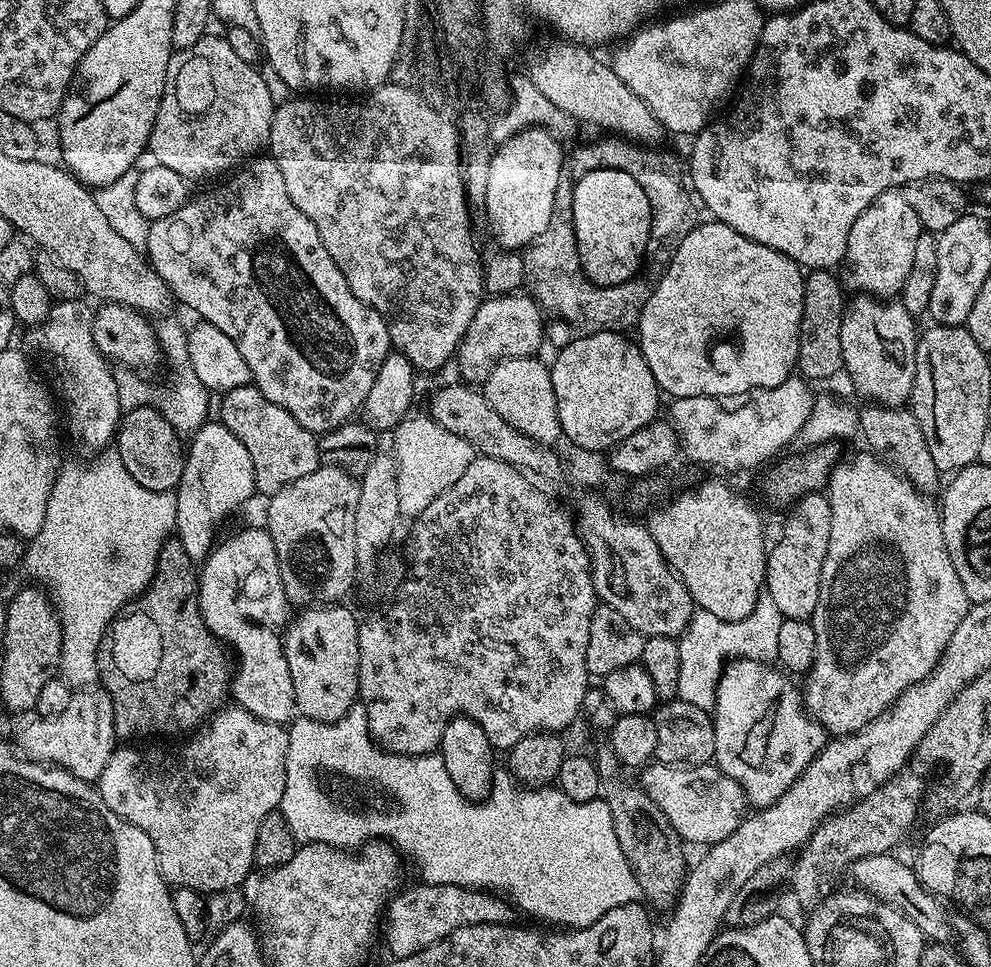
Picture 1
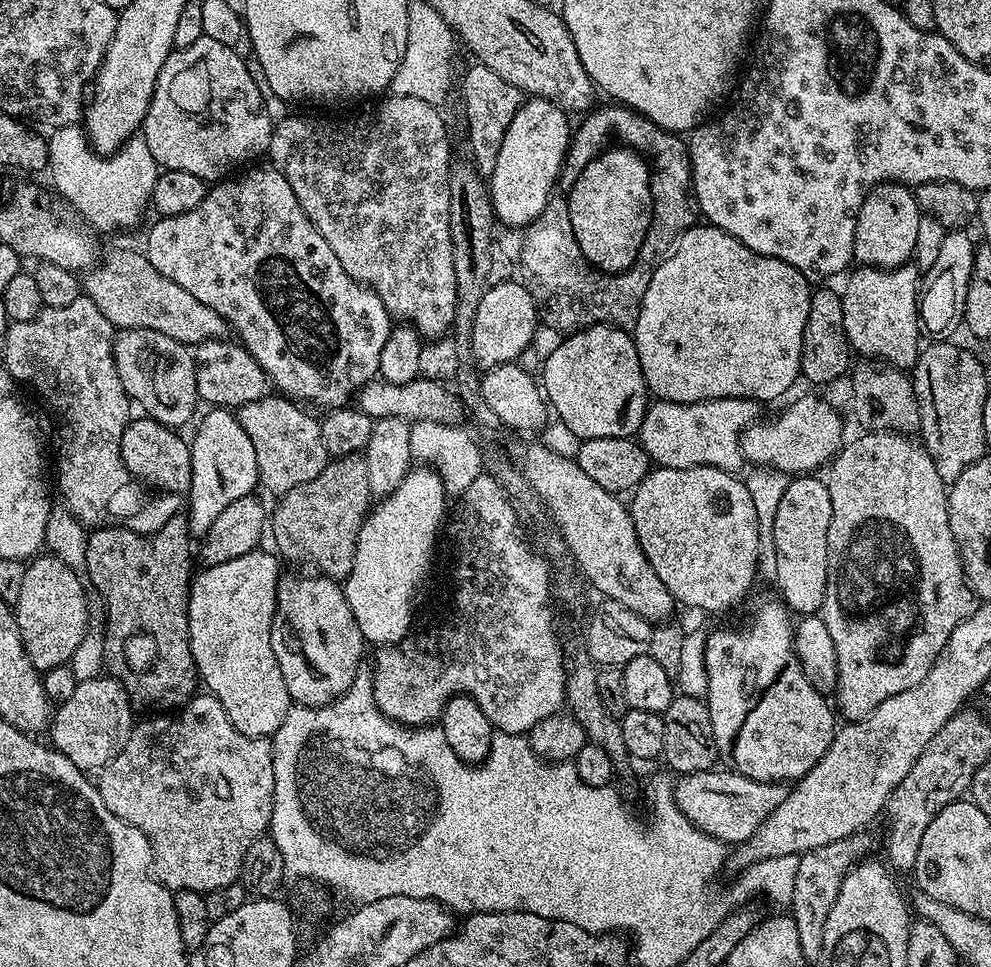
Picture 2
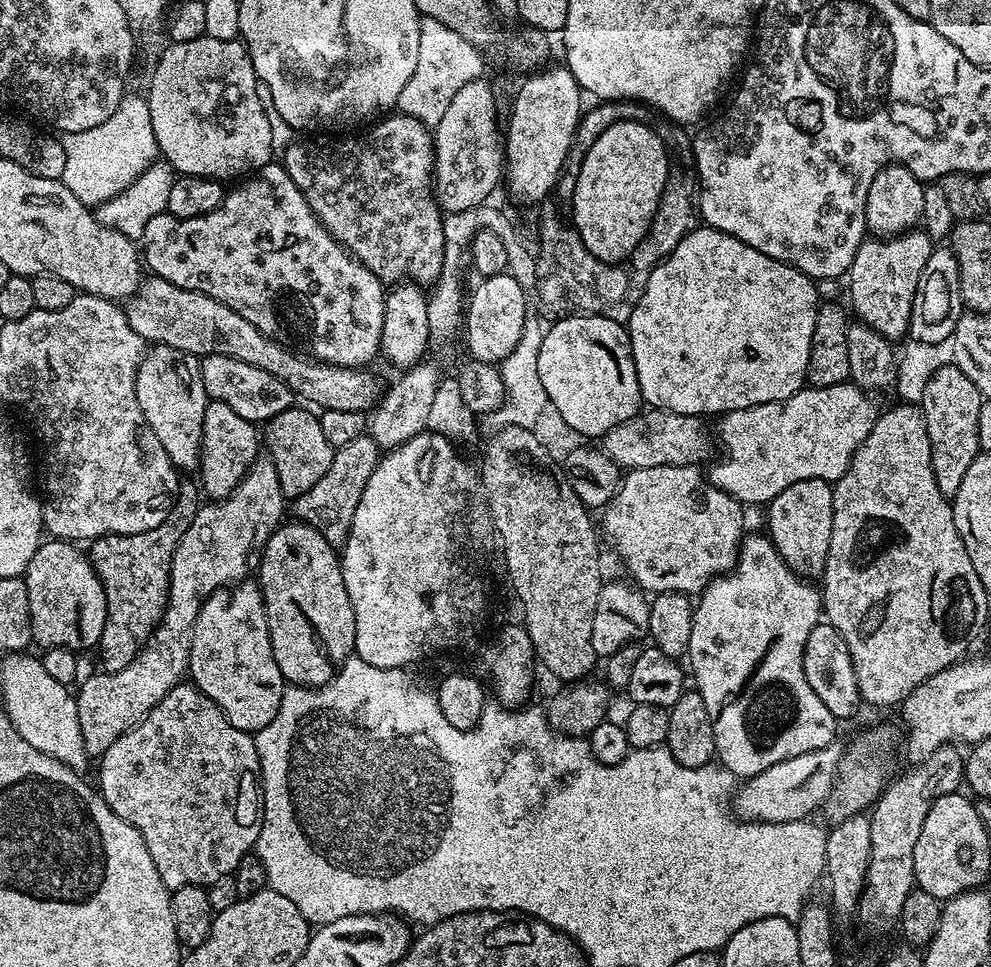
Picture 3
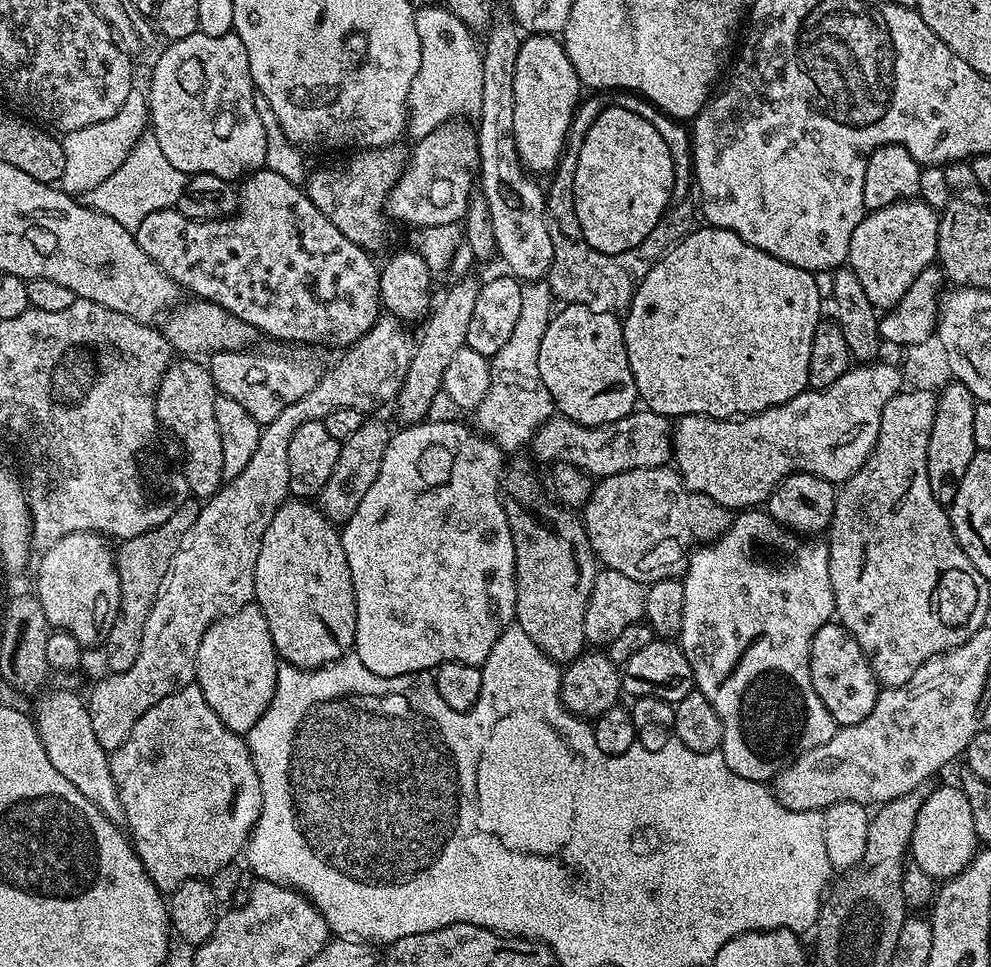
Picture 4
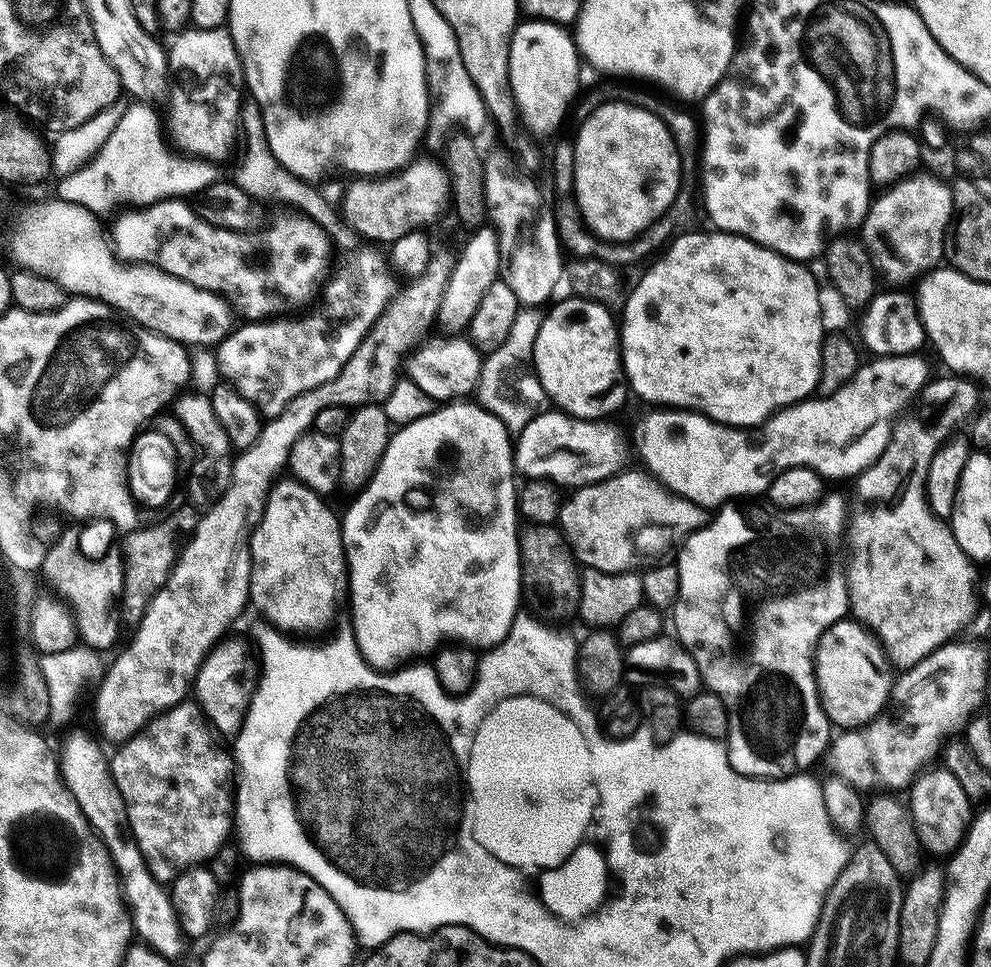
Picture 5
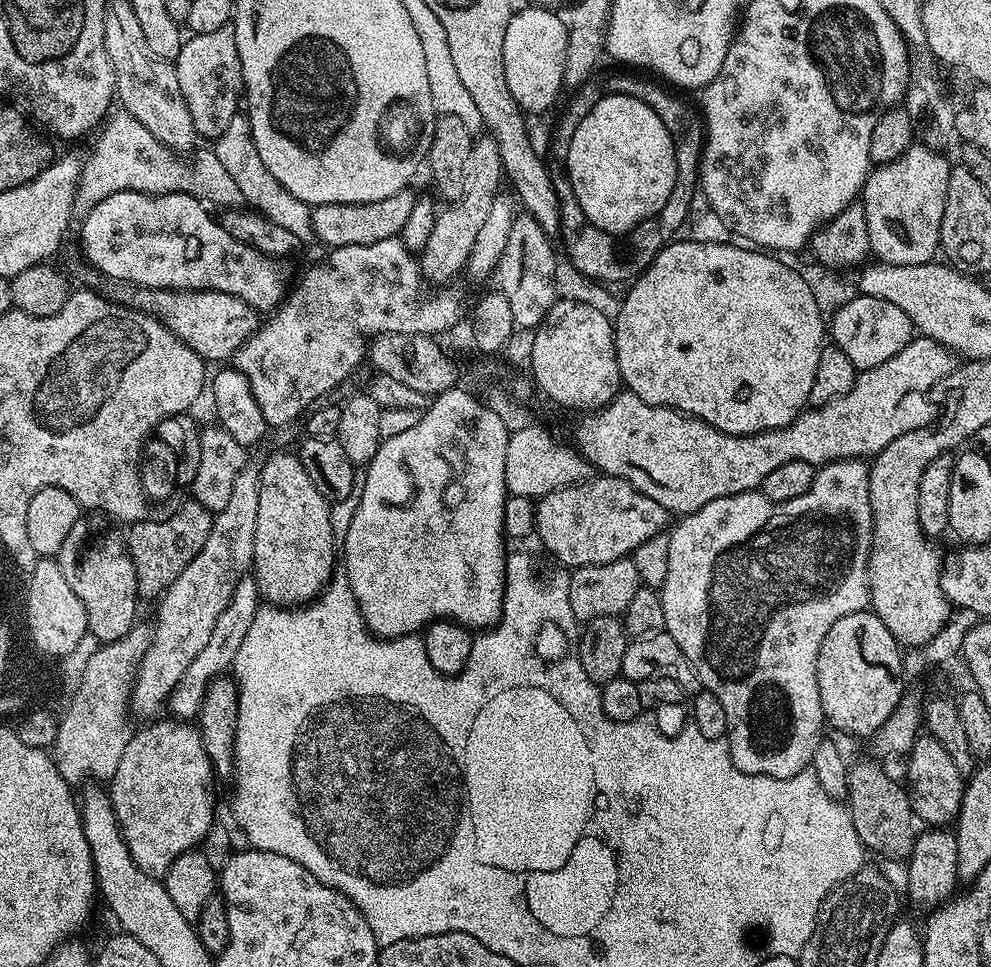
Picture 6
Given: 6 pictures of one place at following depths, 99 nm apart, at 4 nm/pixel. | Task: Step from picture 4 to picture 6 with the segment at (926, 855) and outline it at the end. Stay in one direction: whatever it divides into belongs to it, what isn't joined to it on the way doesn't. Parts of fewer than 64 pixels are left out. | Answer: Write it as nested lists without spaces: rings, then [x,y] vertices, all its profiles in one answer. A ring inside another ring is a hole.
[[[927,734],[917,736],[916,741],[912,743],[912,751],[907,753],[906,760],[908,760],[908,782],[906,781],[906,791],[908,793],[909,802],[912,804],[912,811],[915,812],[915,819],[922,822],[925,820],[925,825],[928,826],[948,826],[955,821],[956,817],[960,815],[960,807],[962,806],[962,798],[964,797],[964,786],[966,783],[965,777],[960,775],[958,766],[954,766],[954,762],[950,759],[950,754],[946,754],[946,749],[942,747],[942,742],[938,742]]]

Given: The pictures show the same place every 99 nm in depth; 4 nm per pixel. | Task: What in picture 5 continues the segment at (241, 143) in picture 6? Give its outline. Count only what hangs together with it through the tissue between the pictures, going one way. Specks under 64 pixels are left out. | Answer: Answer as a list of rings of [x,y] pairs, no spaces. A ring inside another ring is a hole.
[[[250,94],[245,95],[241,101],[240,123],[242,146],[244,144],[245,148],[236,170],[236,176],[234,175],[234,183],[246,195],[253,198],[259,198],[262,194],[274,194],[278,199],[292,203],[292,206],[303,213],[303,215],[309,216],[312,220],[318,222],[339,249],[340,247],[346,250],[351,249],[350,251],[357,249],[360,238],[337,212],[337,209],[335,212],[331,204],[315,189],[316,186],[307,181],[301,181],[292,172],[282,168],[274,159],[274,155],[269,148],[268,138],[265,135],[265,124],[261,107],[258,106],[258,100]]]

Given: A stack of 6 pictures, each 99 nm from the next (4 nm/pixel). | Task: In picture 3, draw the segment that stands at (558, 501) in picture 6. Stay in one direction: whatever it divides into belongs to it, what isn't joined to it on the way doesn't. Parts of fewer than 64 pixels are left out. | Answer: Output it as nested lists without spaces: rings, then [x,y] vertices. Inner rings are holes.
[[[650,466],[649,468],[633,468],[621,479],[620,486],[611,501],[604,505],[604,528],[602,524],[602,536],[609,540],[616,547],[618,555],[624,559],[624,564],[628,567],[628,572],[633,576],[631,579],[645,593],[659,594],[662,592],[686,592],[689,594],[699,594],[708,587],[708,581],[723,576],[724,573],[732,571],[736,564],[736,559],[740,556],[740,542],[746,535],[744,529],[744,512],[739,500],[734,499],[729,492],[724,492],[716,488],[706,479],[703,471],[696,466]]]

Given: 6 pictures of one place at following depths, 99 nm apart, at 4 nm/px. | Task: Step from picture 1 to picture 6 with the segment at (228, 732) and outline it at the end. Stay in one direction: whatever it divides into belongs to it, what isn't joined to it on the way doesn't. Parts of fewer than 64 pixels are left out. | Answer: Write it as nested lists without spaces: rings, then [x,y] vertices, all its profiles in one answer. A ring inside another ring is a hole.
[[[179,718],[164,719],[145,723],[141,732],[133,731],[110,781],[112,805],[126,846],[138,867],[157,878],[163,877],[174,858],[200,846],[217,819],[218,777],[202,746],[199,727]]]

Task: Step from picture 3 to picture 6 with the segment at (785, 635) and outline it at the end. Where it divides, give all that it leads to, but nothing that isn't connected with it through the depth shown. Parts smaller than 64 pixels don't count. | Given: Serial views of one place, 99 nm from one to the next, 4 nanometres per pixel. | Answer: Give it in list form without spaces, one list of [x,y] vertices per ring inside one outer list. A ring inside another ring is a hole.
[[[863,459],[836,460],[825,464],[817,471],[814,482],[806,494],[798,494],[798,498],[790,498],[790,502],[774,503],[767,500],[759,490],[739,492],[726,498],[718,498],[714,502],[706,502],[696,512],[687,513],[676,529],[671,529],[668,536],[668,557],[670,570],[666,570],[666,582],[659,589],[662,602],[662,614],[666,614],[664,631],[669,632],[678,642],[682,654],[691,662],[701,685],[712,692],[726,709],[728,735],[726,743],[732,756],[734,766],[751,776],[769,776],[785,780],[800,772],[809,771],[814,750],[820,745],[825,735],[826,721],[820,691],[818,690],[818,650],[822,646],[822,638],[838,622],[838,618],[846,618],[846,614],[865,611],[869,607],[868,594],[868,552],[872,548],[872,511],[870,510],[870,490],[868,489],[869,465]]]

